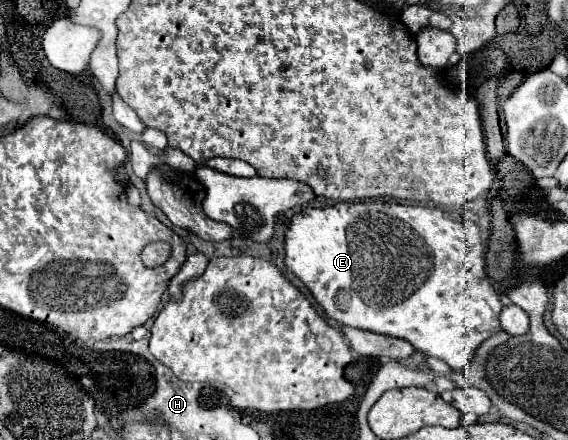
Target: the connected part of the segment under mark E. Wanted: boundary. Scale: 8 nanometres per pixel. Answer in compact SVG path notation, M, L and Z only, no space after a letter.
M348 201L324 209L308 207L292 217L284 235L286 267L326 311L346 327L356 327L410 341L426 357L438 357L456 371L466 371L482 341L500 331L500 293L484 271L480 227L438 207L392 201Z

